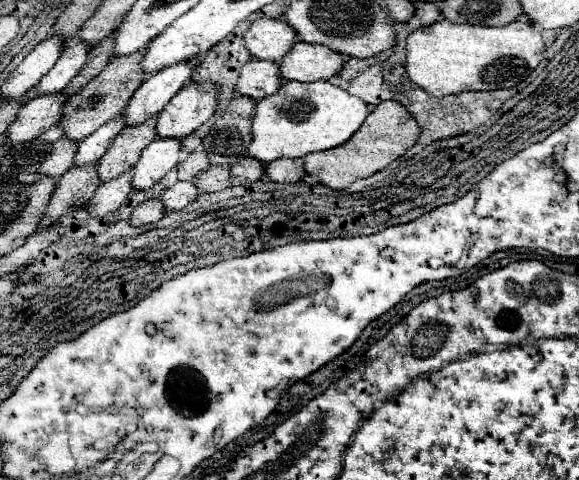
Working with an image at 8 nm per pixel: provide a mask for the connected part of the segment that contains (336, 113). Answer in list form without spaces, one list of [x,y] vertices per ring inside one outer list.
[[[283,82],[279,92],[265,96],[255,104],[251,118],[253,140],[249,144],[249,156],[269,164],[277,158],[301,158],[317,150],[329,150],[347,142],[359,126],[365,122],[373,106],[367,106],[361,98],[347,94],[343,88],[327,82]]]

